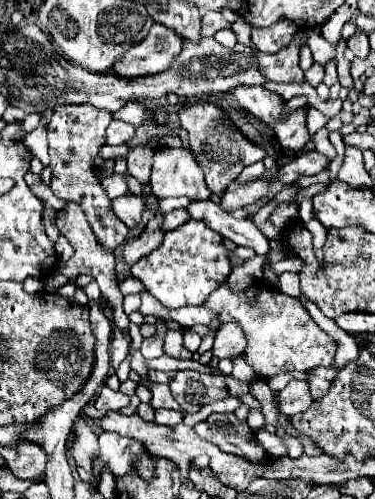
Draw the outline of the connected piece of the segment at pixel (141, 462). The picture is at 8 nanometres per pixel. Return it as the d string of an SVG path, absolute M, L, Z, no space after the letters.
M101 433L99 455L95 459L95 473L101 473L105 465L111 467L115 477L137 469L141 477L149 479L155 467L155 459L147 453L145 445L135 439L121 437L117 433Z

